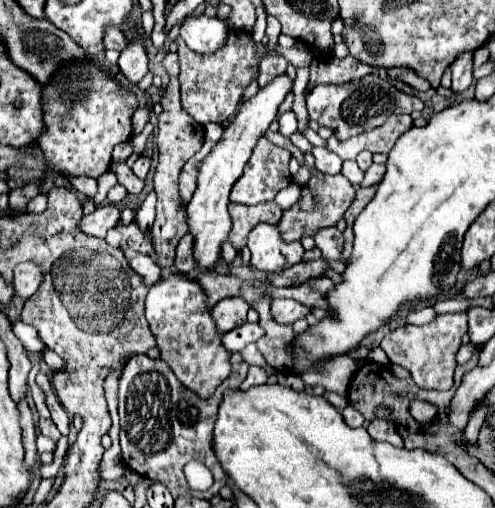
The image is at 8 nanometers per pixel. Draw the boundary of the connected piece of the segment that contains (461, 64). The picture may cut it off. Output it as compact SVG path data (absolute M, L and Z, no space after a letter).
M466 50L452 62L450 70L452 70L452 90L454 92L464 92L472 84L472 58L474 58L474 52Z

